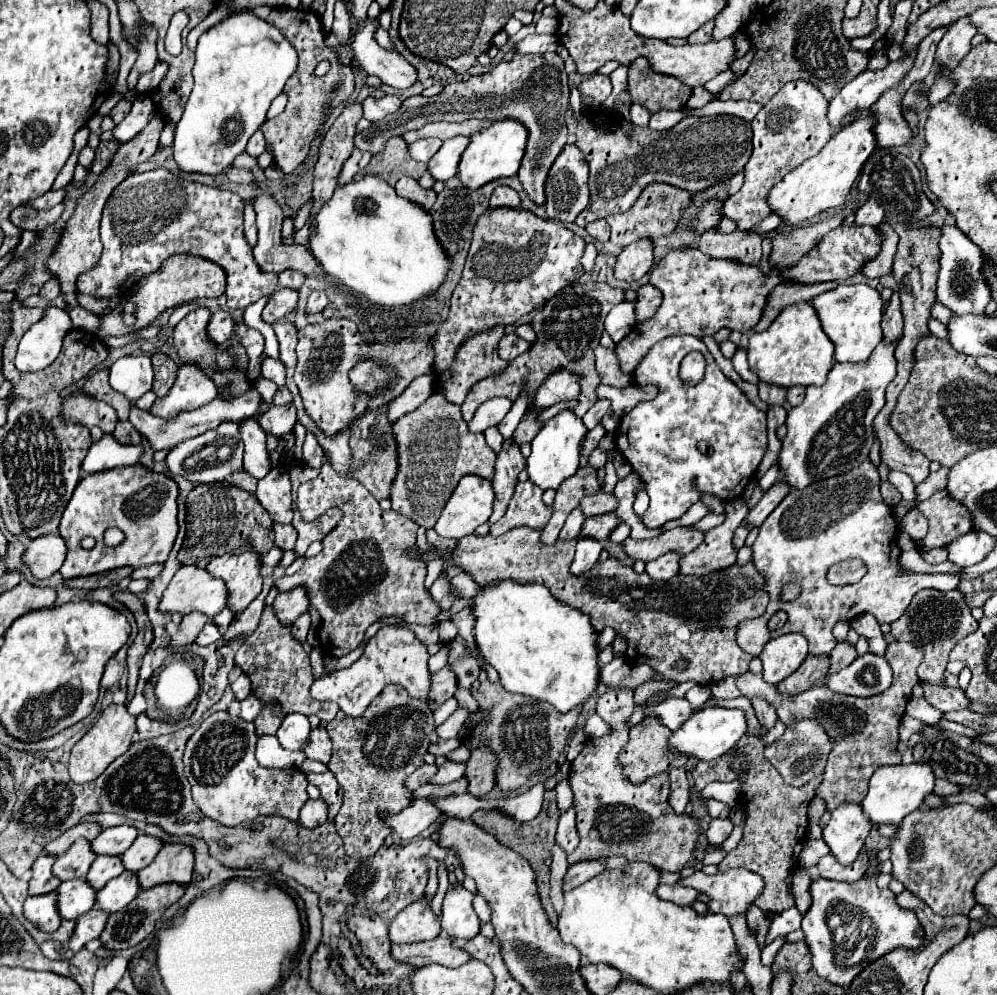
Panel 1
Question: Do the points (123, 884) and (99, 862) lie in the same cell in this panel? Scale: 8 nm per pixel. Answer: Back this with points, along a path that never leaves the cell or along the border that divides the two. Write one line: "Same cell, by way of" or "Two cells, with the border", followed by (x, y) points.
Two cells, with the border (98, 890), (103, 889), (108, 884), (108, 881), (115, 879), (127, 870)

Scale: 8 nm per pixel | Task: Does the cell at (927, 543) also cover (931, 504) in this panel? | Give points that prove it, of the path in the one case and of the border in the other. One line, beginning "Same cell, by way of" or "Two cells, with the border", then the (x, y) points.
Same cell, by way of (931, 539)

